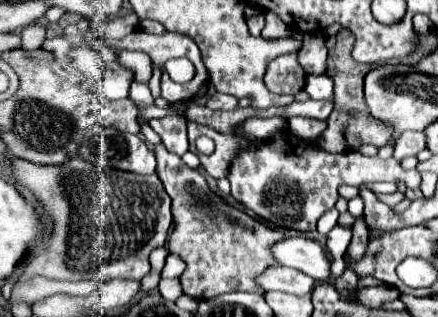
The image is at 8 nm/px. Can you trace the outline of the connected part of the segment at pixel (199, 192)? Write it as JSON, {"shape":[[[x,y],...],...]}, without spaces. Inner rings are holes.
{"shape":[[[163,145],[155,147],[155,157],[157,175],[173,201],[173,233],[169,237],[169,251],[179,255],[187,265],[181,275],[183,293],[199,301],[231,291],[253,291],[263,295],[255,277],[259,277],[267,267],[279,265],[271,247],[287,235],[217,197],[197,169],[189,169],[179,155],[169,153]]]}

